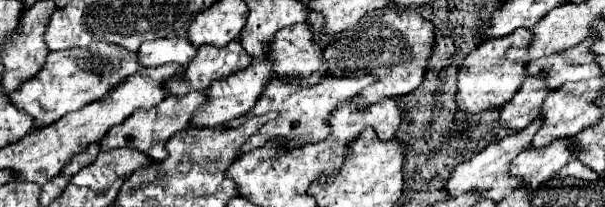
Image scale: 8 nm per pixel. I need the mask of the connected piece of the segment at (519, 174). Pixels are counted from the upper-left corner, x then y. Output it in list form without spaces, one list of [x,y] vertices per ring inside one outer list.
[[[556,139],[542,149],[524,149],[510,167],[510,175],[520,179],[522,187],[534,191],[542,181],[554,177],[566,163],[576,159],[576,147],[570,147],[572,139]]]

